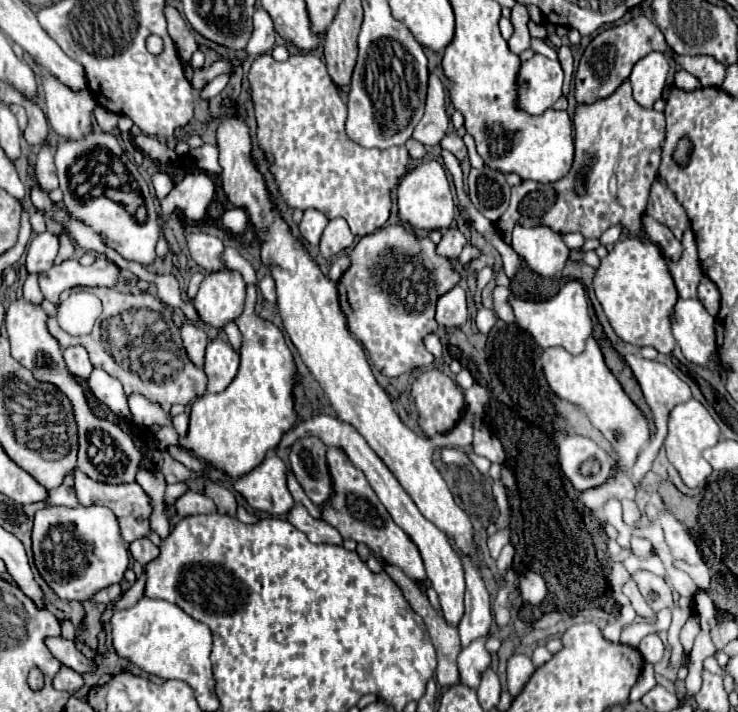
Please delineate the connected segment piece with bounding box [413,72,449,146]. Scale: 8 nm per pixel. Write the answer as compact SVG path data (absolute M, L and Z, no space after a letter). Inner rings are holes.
M429 72L429 88L425 102L425 116L415 126L413 138L425 146L437 146L441 138L447 134L449 118L445 114L445 88L441 80Z

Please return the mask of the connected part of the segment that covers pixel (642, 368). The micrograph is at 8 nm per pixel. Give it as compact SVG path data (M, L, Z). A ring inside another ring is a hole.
M627 354L625 362L633 370L641 392L645 396L645 402L649 404L653 412L653 420L657 426L657 434L651 442L651 446L659 448L665 434L667 434L667 416L673 406L691 400L689 386L677 378L673 370L669 370L665 364L657 360L645 360L641 356Z

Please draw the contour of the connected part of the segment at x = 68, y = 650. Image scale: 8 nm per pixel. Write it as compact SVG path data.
M47 636L45 638L45 646L49 648L49 652L61 664L73 668L75 672L89 672L89 670L93 670L93 664L77 650L73 640L67 640L63 636Z

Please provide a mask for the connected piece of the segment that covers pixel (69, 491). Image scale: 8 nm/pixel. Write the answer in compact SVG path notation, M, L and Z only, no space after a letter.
M69 474L65 476L65 480L63 480L63 484L61 484L59 488L49 490L47 494L49 494L49 496L47 496L45 504L57 504L57 506L69 506L69 508L73 508L73 506L77 506L77 504L79 504L79 502L77 502L77 498L75 498L73 480L71 480L71 476L69 476Z

